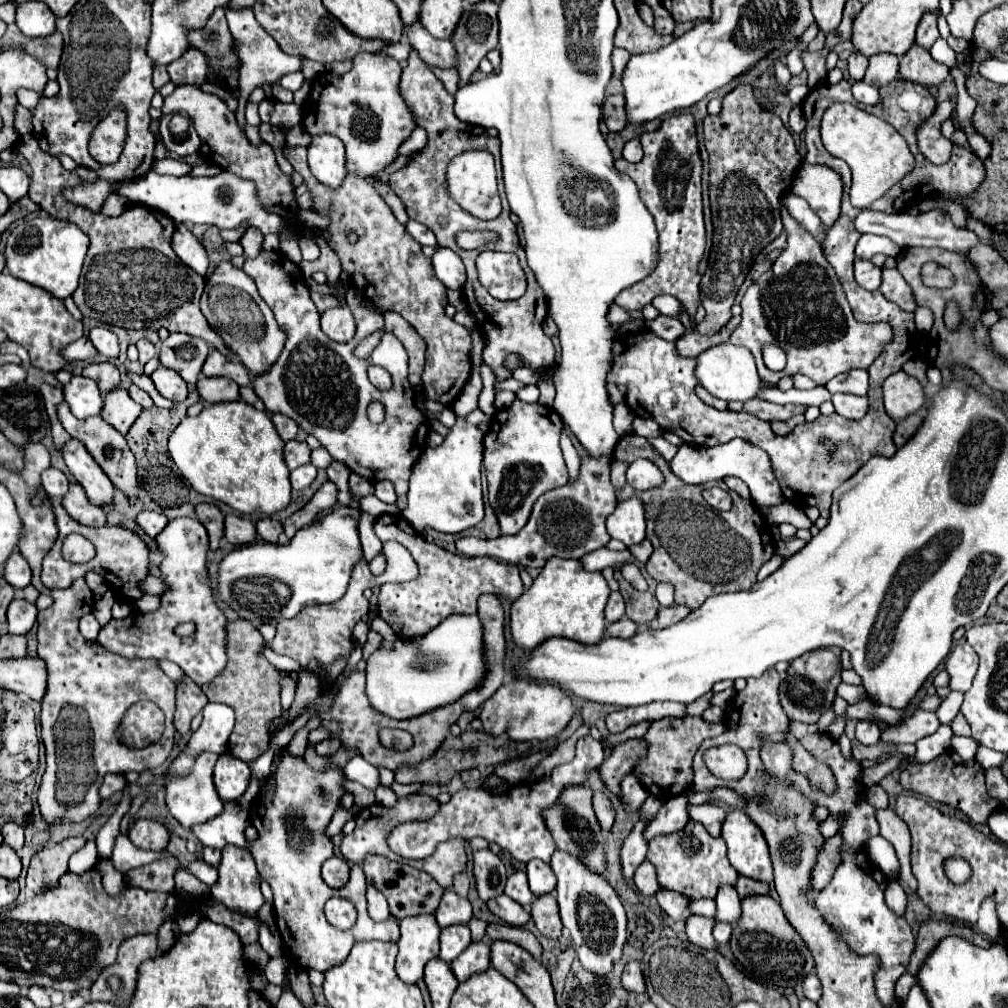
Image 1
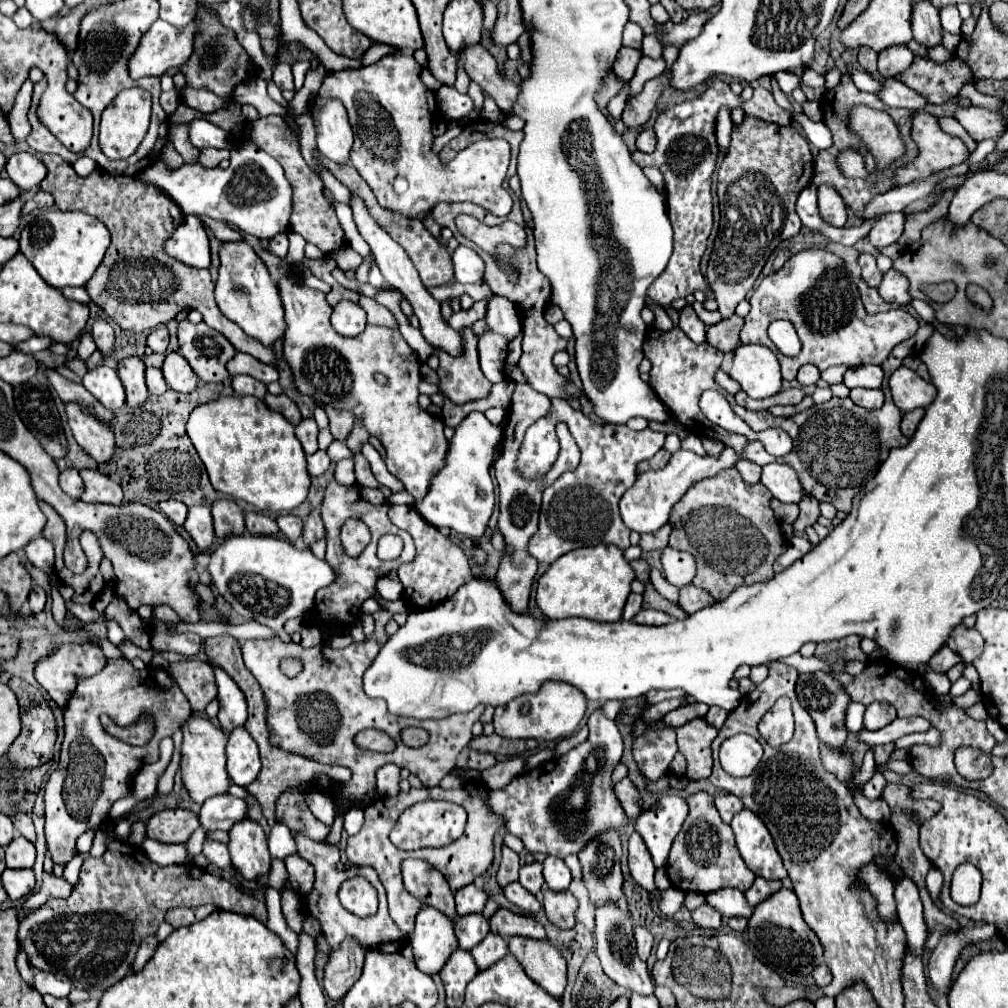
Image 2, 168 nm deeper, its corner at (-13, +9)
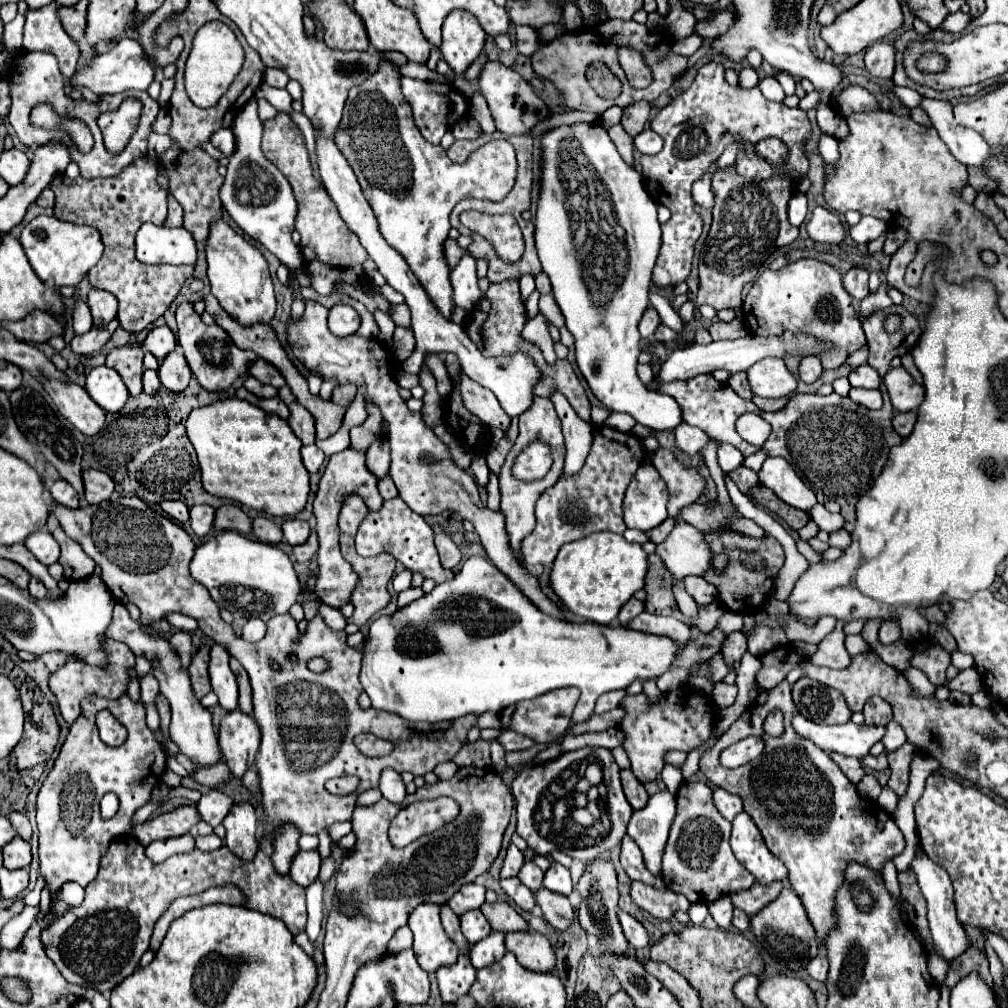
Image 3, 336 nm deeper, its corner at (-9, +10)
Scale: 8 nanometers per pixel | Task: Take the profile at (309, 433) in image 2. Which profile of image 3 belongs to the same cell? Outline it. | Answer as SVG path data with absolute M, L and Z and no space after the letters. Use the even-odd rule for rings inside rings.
M292 402L288 408L290 408L290 418L288 418L290 428L302 440L302 444L312 444L314 442L314 418L312 418L312 414L306 408L302 408L298 402Z

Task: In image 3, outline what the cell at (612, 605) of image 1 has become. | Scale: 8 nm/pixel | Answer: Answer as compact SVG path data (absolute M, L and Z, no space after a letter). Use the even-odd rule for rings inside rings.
M630 598L630 600L622 606L622 610L620 610L620 614L618 614L620 624L626 626L626 624L628 624L634 616L638 616L642 610L644 610L644 602L640 602L640 600L636 600L636 598Z

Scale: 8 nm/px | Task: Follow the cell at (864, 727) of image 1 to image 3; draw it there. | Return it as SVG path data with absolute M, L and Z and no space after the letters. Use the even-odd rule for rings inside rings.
M874 696L866 702L862 714L864 714L864 724L886 726L892 720L892 706L886 700L882 700L880 696Z

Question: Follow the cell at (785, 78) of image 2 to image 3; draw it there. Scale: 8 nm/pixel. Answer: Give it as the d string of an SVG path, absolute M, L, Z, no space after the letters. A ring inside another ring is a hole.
M766 76L758 86L760 86L762 94L764 94L768 100L772 100L772 102L782 102L782 100L786 98L784 90L780 88L780 84L778 84L778 80L776 80L774 76Z

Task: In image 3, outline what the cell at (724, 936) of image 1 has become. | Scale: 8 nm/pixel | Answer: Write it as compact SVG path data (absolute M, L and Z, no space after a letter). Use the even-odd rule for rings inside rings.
M734 910L734 918L732 918L732 926L736 928L736 930L740 930L740 932L746 932L748 928L750 928L750 918L742 912L742 910Z

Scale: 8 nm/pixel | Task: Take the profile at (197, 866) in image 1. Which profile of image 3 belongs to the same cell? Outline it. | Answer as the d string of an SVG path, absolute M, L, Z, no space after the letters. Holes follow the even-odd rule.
M216 834L200 836L200 838L196 838L196 848L202 852L204 850L218 850L218 848L222 848L222 840Z

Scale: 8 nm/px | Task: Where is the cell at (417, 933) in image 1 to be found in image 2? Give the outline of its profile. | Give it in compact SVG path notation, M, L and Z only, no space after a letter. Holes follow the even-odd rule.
M424 905L416 915L416 929L410 937L410 945L418 969L426 975L434 975L458 949L458 939L450 919L438 909Z

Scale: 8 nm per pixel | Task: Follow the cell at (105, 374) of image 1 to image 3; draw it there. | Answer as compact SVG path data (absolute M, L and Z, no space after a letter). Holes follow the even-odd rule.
M92 290L88 294L88 306L92 312L94 328L106 328L106 324L110 324L116 318L118 302L116 302L116 296L112 296L110 292Z

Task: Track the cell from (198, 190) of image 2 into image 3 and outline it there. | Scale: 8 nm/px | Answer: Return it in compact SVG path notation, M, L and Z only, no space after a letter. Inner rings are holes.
M248 100L248 104L236 114L232 124L232 132L236 136L236 150L230 156L228 174L224 184L220 186L222 208L230 214L230 218L256 242L266 246L280 262L290 268L298 268L304 264L300 248L292 242L294 232L294 216L296 216L296 200L288 180L280 174L280 170L262 154L262 120L256 112L256 100Z

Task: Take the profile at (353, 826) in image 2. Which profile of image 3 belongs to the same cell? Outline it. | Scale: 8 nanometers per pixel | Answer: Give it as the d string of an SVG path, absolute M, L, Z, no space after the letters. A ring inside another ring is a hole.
M338 822L338 824L328 826L328 830L330 830L332 840L334 840L334 842L338 842L342 836L346 836L346 834L352 830L352 826L350 826L350 822Z

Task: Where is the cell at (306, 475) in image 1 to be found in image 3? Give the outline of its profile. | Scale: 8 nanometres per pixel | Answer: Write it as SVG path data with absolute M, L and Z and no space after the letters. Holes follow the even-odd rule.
M314 444L312 446L304 446L302 448L302 460L304 460L304 466L310 474L316 474L324 462L324 454L322 450L318 450Z

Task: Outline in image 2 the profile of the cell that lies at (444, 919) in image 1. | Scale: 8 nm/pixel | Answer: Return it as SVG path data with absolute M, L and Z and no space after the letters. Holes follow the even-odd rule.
M474 883L462 887L456 891L456 911L458 917L462 915L472 915L472 913L482 913L484 905L486 905L486 891L478 889Z

